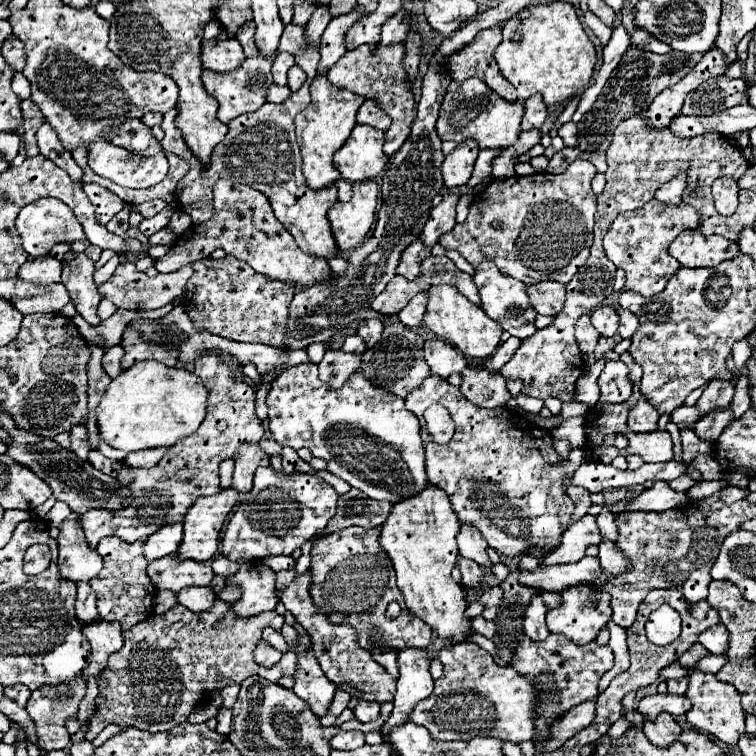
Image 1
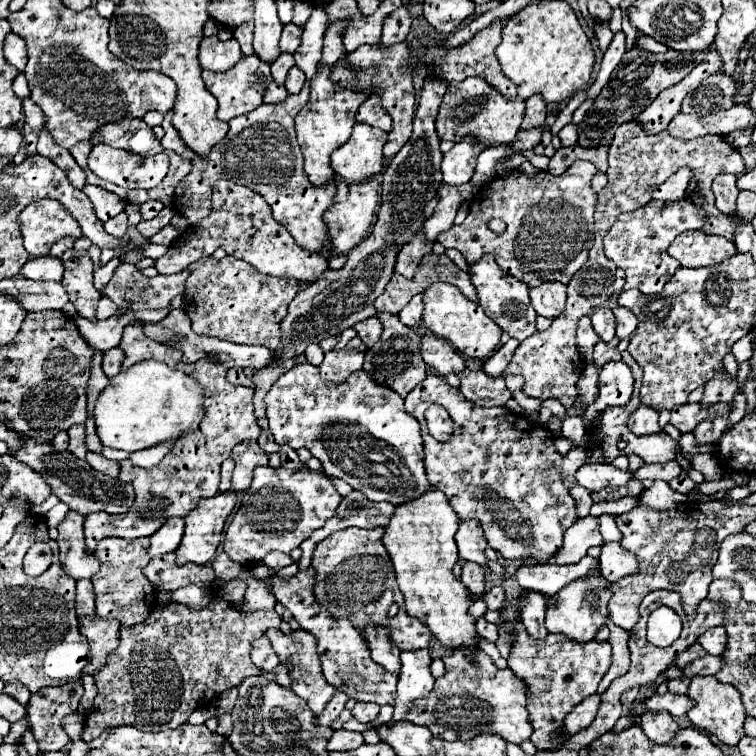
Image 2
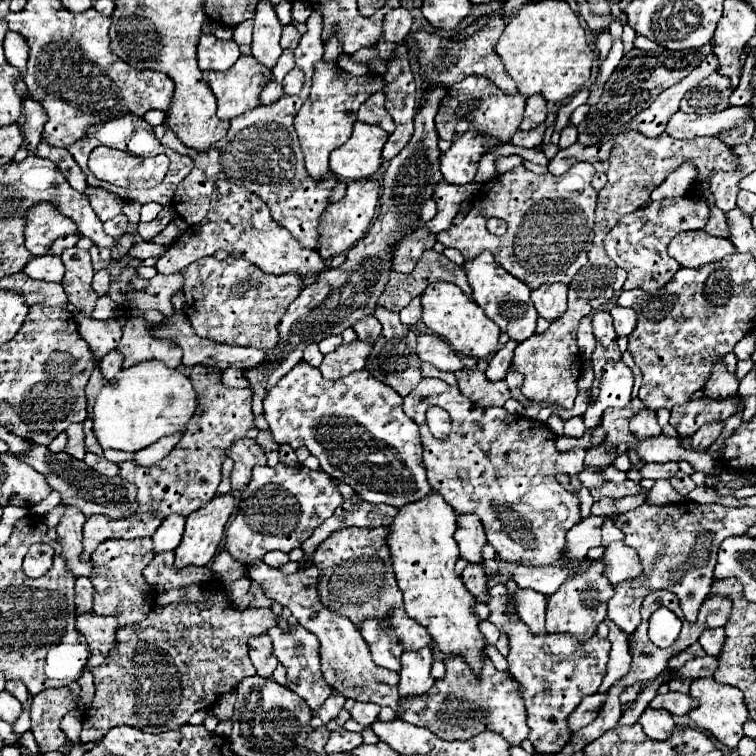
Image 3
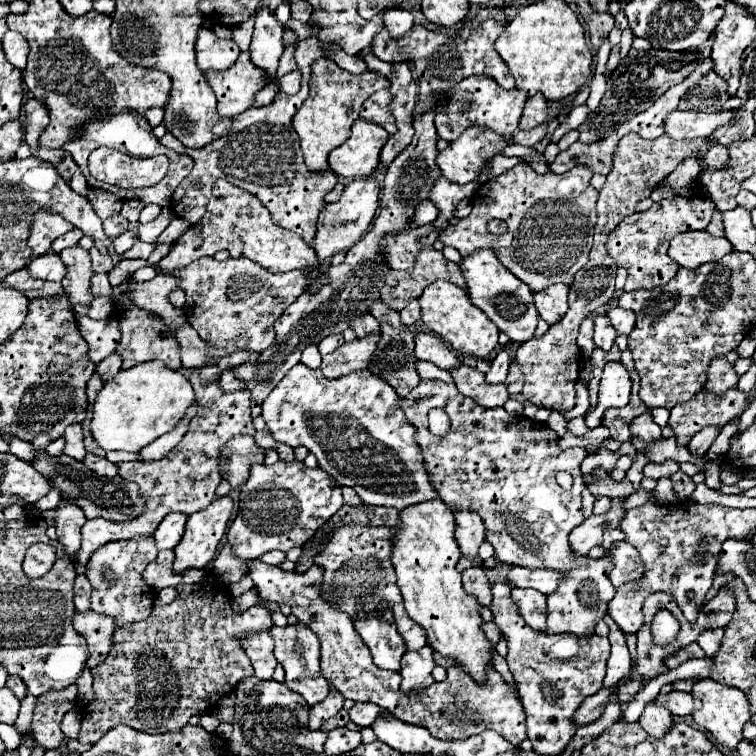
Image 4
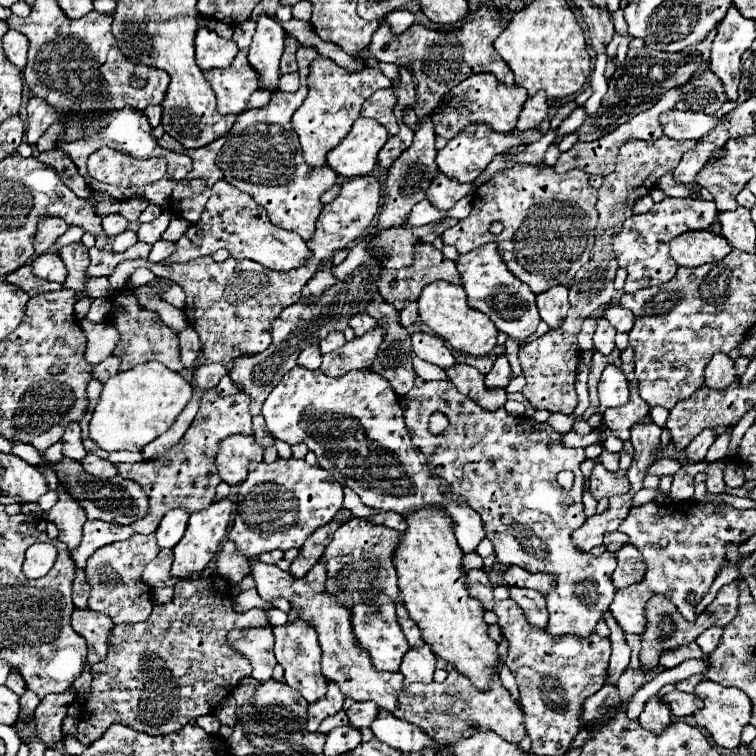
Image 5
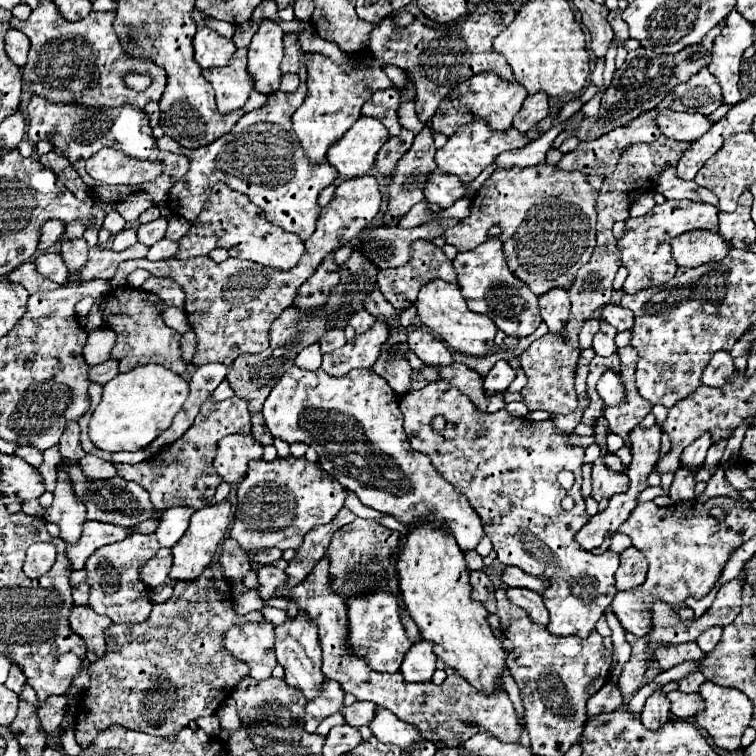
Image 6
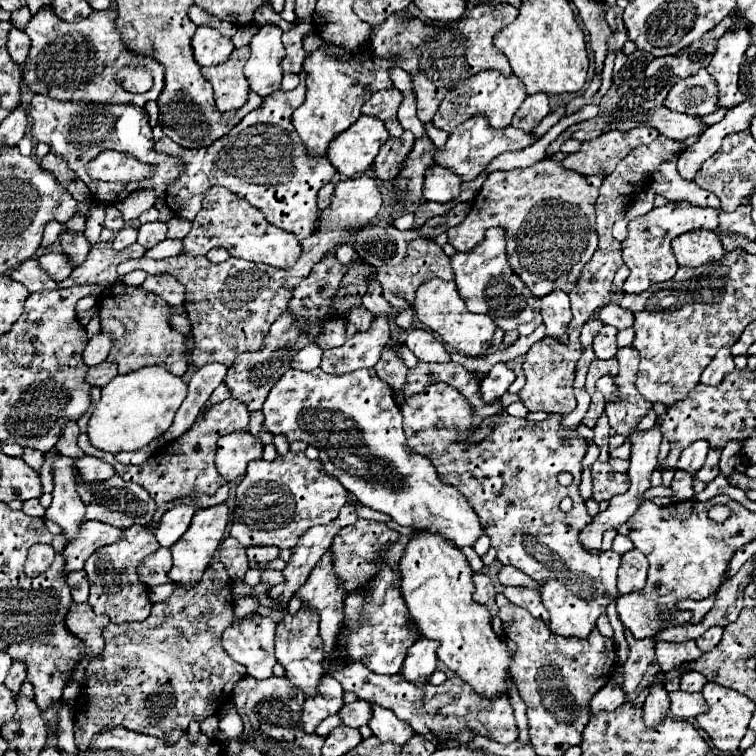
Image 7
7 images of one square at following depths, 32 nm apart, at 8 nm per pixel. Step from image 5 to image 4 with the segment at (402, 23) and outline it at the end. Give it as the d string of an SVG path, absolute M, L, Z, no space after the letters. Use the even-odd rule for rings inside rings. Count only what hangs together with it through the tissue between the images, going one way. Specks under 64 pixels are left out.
M392 8L390 12L384 14L384 26L388 28L392 38L404 36L414 24L412 12L400 12L400 8Z

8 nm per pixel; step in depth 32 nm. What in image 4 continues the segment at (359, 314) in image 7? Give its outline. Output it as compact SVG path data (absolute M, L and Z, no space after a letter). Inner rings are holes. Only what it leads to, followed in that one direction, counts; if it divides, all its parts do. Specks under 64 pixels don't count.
M364 314L364 316L358 316L350 322L350 328L356 332L358 338L364 338L366 334L372 334L372 332L380 332L380 324L376 318L372 318L370 314Z

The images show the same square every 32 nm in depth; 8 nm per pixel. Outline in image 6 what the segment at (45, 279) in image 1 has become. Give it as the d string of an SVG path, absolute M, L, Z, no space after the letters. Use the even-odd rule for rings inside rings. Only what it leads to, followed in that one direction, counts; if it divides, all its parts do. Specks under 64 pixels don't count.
M54 252L52 254L40 254L36 258L36 266L38 266L40 274L48 276L50 280L54 280L58 284L62 284L68 278L68 268L66 268L60 254L54 254Z

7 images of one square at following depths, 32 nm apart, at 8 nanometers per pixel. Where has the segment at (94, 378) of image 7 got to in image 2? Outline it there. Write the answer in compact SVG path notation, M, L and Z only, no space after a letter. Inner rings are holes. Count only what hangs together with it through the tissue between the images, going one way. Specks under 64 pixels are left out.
M112 348L104 354L104 360L102 360L102 370L108 378L114 378L120 368L122 368L122 360L124 360L124 352L120 348Z

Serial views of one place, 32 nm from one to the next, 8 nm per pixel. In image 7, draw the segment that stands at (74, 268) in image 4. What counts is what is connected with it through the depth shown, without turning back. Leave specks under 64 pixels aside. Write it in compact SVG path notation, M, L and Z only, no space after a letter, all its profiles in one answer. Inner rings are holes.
M64 230L60 234L60 244L62 244L64 254L68 254L72 264L76 264L76 266L80 266L90 252L90 242L86 240L84 234L72 234L72 232Z

